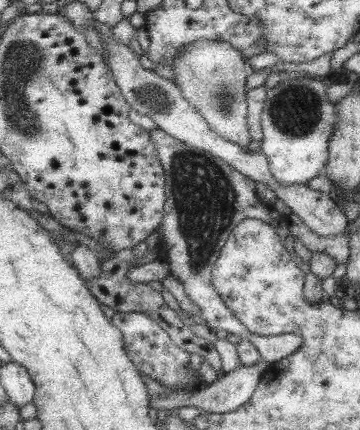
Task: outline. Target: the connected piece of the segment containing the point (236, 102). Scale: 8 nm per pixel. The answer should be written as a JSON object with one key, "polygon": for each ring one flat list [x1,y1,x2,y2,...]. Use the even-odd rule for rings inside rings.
{"polygon":[[195,40,179,49,170,66,174,83,186,102,203,118,207,126,221,138,237,143,241,148,251,141,245,122,245,78,249,72,243,55,227,42]]}

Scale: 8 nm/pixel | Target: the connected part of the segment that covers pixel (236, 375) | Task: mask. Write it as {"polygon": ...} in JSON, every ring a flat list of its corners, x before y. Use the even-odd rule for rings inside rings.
{"polygon":[[259,360,252,366,239,366,232,372,225,373,221,378,216,379,209,387,204,390,194,390,193,392,184,390,173,390,171,394,162,397,157,394,153,395,153,408,173,409,183,408,183,406,193,406,197,409,203,409,207,413,224,413,231,412,239,408,250,396,259,383,262,373,268,368,268,364]]}

